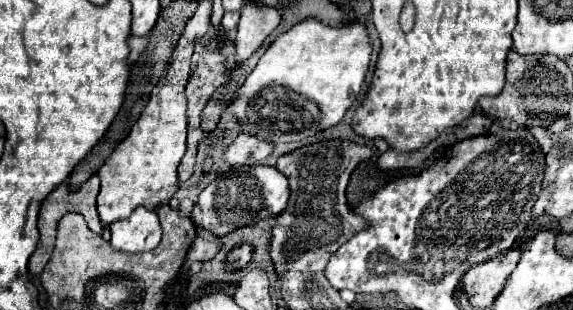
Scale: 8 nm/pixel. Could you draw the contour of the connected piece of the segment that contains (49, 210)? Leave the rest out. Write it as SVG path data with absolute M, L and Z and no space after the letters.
M93 174L85 184L81 184L81 188L79 188L77 192L71 192L69 184L67 184L67 182L61 182L61 184L43 200L43 204L41 204L41 208L39 208L39 220L37 220L37 226L39 226L39 244L37 244L37 250L33 252L33 256L29 258L29 270L31 270L31 274L39 274L39 272L45 268L45 264L49 262L51 252L53 252L53 246L55 246L55 228L57 228L57 222L59 222L65 214L69 214L69 212L79 212L79 214L85 216L87 226L89 226L93 232L97 232L97 234L103 232L103 224L101 224L99 214L97 214L97 208L95 208L97 192L99 192L99 178L97 178L97 174Z

